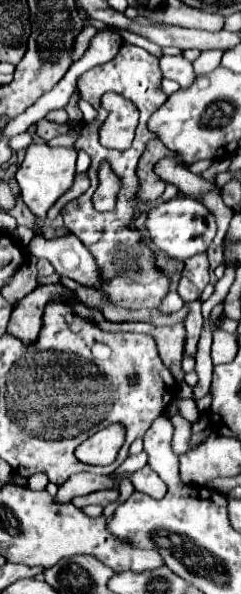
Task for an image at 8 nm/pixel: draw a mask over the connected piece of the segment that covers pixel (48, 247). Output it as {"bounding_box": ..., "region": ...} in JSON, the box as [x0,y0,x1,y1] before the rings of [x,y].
{"bounding_box":[29,233,99,287],"region":[[[73,233],[55,239],[35,237],[29,243],[29,253],[37,259],[51,261],[55,271],[63,277],[69,277],[87,287],[99,285],[99,273],[95,273],[95,259],[91,259],[87,247],[81,245],[81,241]]]}

